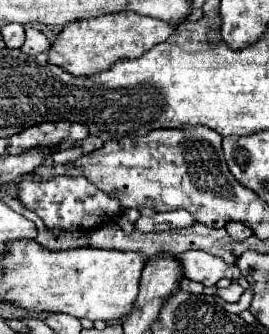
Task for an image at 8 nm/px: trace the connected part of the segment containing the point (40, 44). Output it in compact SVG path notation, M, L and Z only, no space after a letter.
M27 29L27 39L25 39L21 51L29 53L29 55L37 55L37 53L43 53L47 49L49 49L49 41L43 35L43 31L39 31L39 29Z

